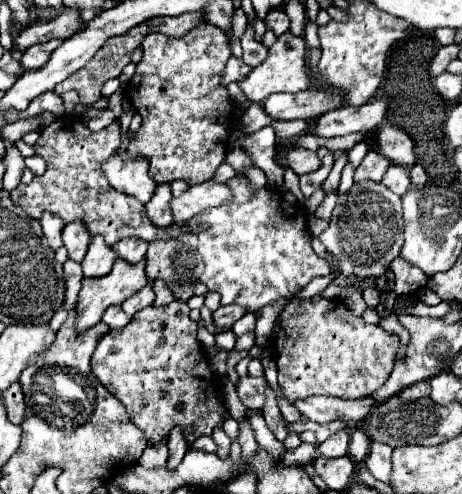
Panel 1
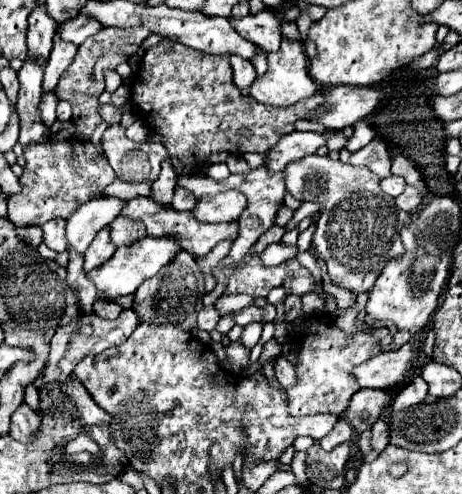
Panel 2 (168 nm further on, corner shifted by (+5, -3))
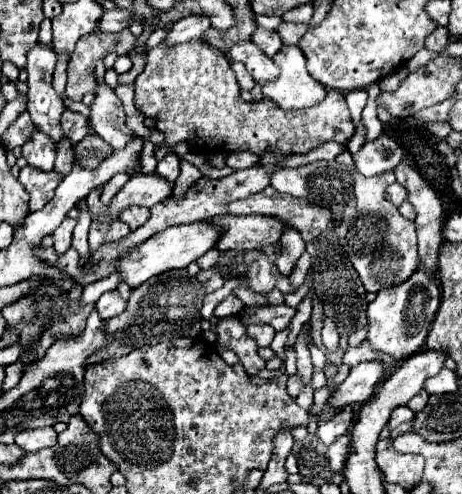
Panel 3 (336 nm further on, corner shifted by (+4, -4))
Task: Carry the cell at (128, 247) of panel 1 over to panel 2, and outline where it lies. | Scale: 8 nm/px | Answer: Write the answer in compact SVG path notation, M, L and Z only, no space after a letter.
M121 216L115 218L111 224L111 242L121 248L121 246L133 246L137 240L141 240L147 232L143 224L131 224L131 220L123 220Z

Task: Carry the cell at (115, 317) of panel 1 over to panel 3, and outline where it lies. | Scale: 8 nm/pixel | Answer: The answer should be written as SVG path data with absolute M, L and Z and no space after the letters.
M108 291L108 293L104 293L104 295L98 299L96 309L98 309L98 313L100 313L102 319L108 319L108 317L120 315L120 313L126 309L126 301L120 297L118 291Z

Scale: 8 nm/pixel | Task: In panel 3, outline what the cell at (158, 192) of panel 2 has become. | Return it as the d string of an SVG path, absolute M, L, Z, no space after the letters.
M168 153L164 159L158 161L156 173L160 177L168 177L168 181L176 181L180 175L180 159L176 153Z

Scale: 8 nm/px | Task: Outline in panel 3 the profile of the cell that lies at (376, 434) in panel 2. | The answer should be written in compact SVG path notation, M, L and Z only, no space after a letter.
M398 405L398 407L394 407L394 409L392 409L388 425L390 425L390 429L394 429L394 427L398 427L400 423L410 421L412 417L414 417L414 413L412 413L412 411L410 411L406 405Z

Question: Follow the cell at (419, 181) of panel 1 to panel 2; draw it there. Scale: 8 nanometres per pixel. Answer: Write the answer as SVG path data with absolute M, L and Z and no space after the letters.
M407 184L407 186L405 186L405 192L403 192L401 196L397 196L395 202L397 202L397 206L399 206L401 210L413 212L413 210L417 210L417 208L421 206L421 202L423 202L423 192L421 192L417 186Z

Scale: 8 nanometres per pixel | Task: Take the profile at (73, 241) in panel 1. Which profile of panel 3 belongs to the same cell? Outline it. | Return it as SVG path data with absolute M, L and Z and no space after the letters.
M152 173L152 175L134 175L130 177L130 181L120 189L120 193L112 199L112 203L108 205L108 215L100 217L100 221L106 219L118 219L120 211L132 205L140 205L140 207L152 207L168 197L172 197L174 191L174 183L166 181L164 177Z

